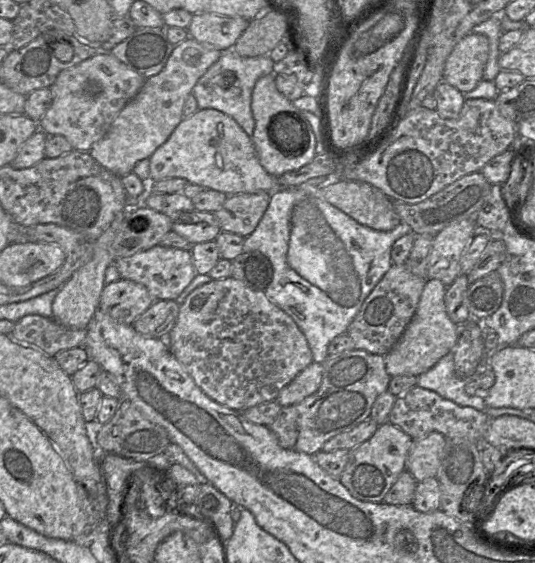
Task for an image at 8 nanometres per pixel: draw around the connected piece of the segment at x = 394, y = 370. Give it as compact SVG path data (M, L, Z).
M439 279L426 282L415 314L402 336L384 356L386 371L390 377L419 376L432 368L443 356L453 352L460 336L461 326L453 323L447 314L444 303L446 289Z

